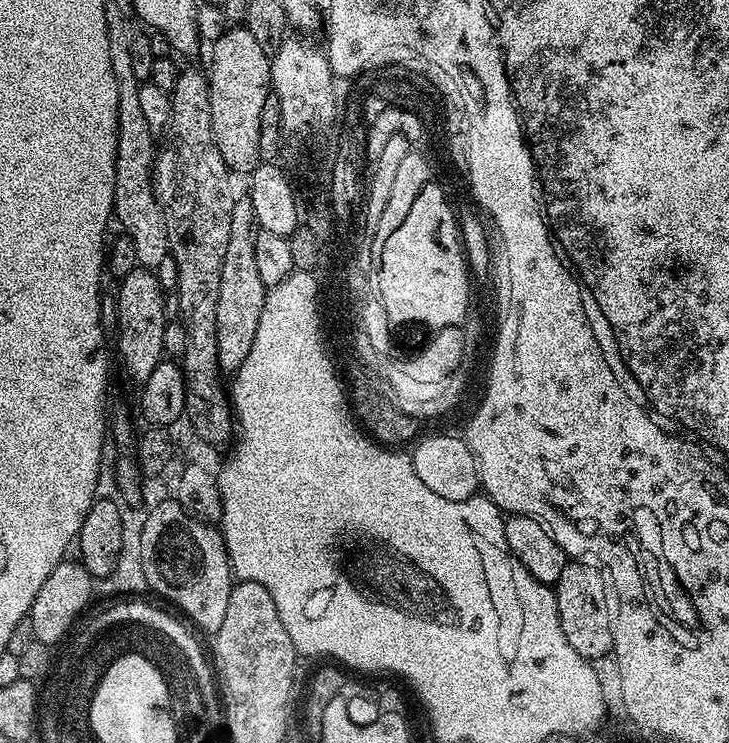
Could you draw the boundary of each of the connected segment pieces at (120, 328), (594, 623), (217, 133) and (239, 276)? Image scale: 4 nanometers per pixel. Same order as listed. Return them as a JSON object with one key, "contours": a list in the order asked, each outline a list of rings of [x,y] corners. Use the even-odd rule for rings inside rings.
{"contours":[[[[137,266],[119,281],[120,292],[116,298],[116,348],[120,351],[120,360],[128,371],[128,376],[137,382],[148,379],[151,371],[165,359],[164,327],[168,316],[164,313],[164,288],[160,285],[157,273],[151,268]]],[[[588,562],[568,563],[554,585],[554,591],[558,602],[558,618],[562,622],[566,642],[570,642],[570,646],[574,646],[580,656],[596,662],[611,653],[614,612],[611,607],[608,609],[610,588],[605,573],[595,563],[584,563]]],[[[232,26],[210,44],[212,69],[207,69],[210,122],[214,142],[229,173],[250,174],[262,161],[258,150],[258,125],[262,105],[272,92],[272,62],[270,54],[250,34],[247,26]]],[[[238,198],[234,202],[234,214],[230,214],[230,243],[222,258],[222,282],[218,282],[218,362],[221,373],[235,374],[246,362],[246,354],[254,346],[254,338],[262,331],[262,310],[268,297],[268,289],[258,274],[258,265],[254,259],[256,241],[256,219],[254,206],[247,198]]]]}

